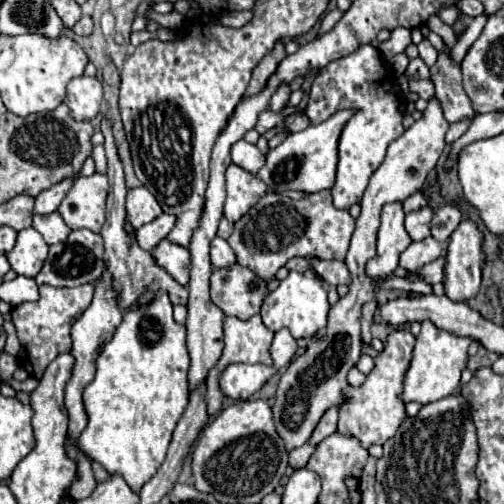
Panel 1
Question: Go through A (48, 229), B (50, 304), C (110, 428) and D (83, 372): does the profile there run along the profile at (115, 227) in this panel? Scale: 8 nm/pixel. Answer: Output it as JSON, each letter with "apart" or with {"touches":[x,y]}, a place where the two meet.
{"A":"apart","B":"apart","C":{"touches":[168,296]},"D":{"touches":[113,290]}}

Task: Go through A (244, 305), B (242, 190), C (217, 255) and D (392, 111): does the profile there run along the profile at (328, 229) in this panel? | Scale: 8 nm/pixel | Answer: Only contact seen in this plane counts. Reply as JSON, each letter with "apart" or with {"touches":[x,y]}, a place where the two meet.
{"A":{"touches":[252,271]},"B":{"touches":[252,206]},"C":{"touches":[232,249]},"D":{"touches":[334,204]}}

